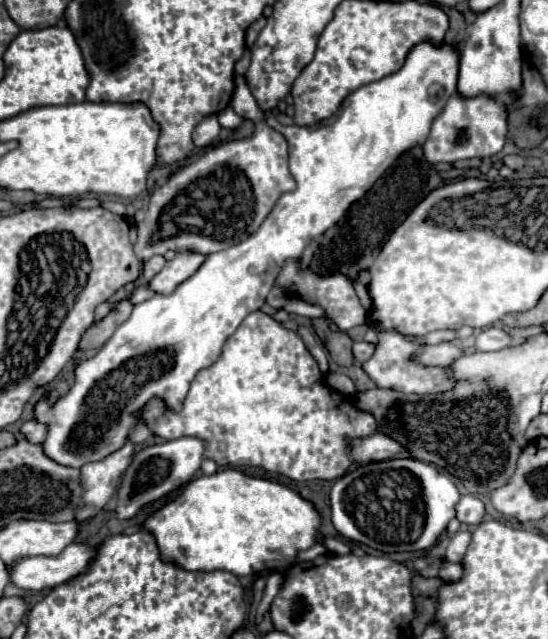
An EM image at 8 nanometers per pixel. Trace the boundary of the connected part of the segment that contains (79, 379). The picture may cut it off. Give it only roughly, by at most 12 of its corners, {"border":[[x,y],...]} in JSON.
{"border":[[421,41],[335,117],[283,125],[297,189],[257,233],[135,305],[73,387],[43,453],[119,451],[261,309],[457,91]]}

